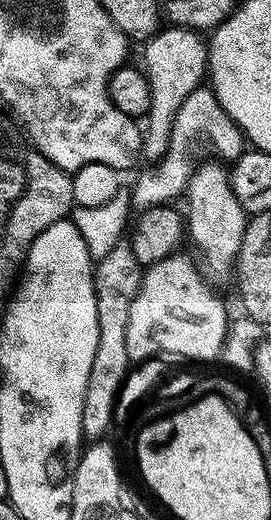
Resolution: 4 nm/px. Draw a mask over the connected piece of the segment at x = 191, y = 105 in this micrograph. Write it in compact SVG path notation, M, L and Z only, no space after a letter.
M198 87L190 97L181 98L181 105L173 114L167 148L157 160L159 162L144 170L137 177L133 189L130 189L130 199L135 208L138 206L138 209L145 209L171 204L174 198L187 190L188 181L198 167L198 157L206 154L211 148L218 154L225 155L229 161L235 161L246 151L246 141L238 141L239 137L232 131L236 124L231 119L223 115L208 117L213 106L209 98L204 99L202 90L203 88Z

